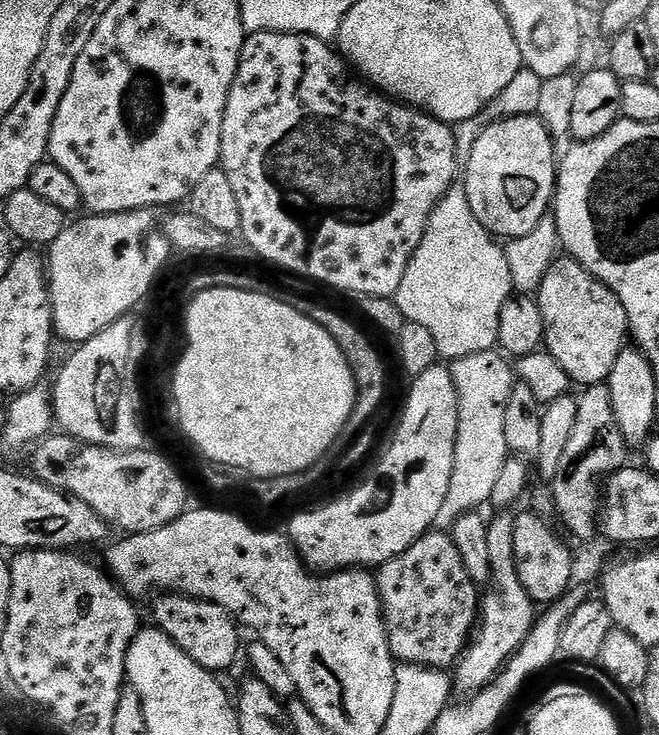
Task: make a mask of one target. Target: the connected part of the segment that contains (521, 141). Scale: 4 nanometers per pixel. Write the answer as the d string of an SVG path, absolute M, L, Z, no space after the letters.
M506 116L484 129L474 142L474 150L466 157L468 169L463 169L462 183L470 198L474 218L497 238L515 238L530 234L544 216L549 215L556 194L558 150L552 144L546 126L539 116Z

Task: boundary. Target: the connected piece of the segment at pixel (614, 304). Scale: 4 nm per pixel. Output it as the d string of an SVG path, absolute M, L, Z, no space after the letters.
M563 259L552 262L534 296L544 319L542 344L554 362L566 370L573 385L603 384L629 339L628 315L622 310L620 299L594 274L587 272L577 260Z

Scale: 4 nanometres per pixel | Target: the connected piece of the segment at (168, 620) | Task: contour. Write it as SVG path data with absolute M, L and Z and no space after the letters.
M164 594L157 600L160 601L152 608L155 627L161 628L182 651L190 654L198 666L213 674L224 674L239 656L241 659L241 629L225 608L209 600L193 600L191 596L179 594Z

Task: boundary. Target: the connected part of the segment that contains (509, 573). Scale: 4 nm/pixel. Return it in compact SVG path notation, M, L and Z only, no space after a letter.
M508 510L501 511L488 520L486 539L492 575L488 591L492 592L483 593L478 623L470 637L470 643L454 665L454 688L464 698L475 696L501 672L508 659L520 649L522 642L526 642L538 619L538 605L530 598L526 586L522 586L518 578L518 566L514 558L515 521L515 515Z

